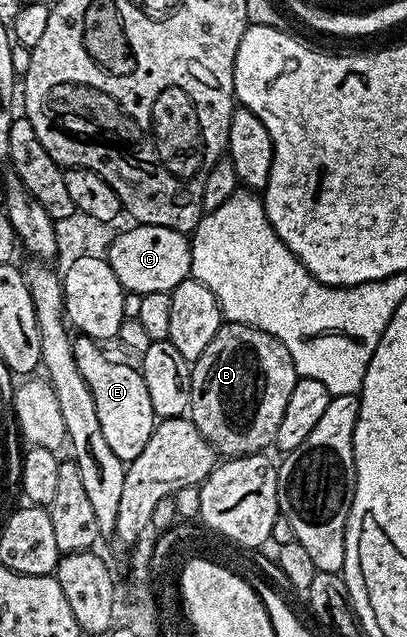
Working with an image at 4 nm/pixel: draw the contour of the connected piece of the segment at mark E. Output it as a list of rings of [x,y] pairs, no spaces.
[[[76,335],[72,339],[72,344],[74,361],[77,362],[77,368],[93,394],[101,432],[117,458],[128,464],[143,452],[157,423],[143,373],[136,367],[134,369],[129,364],[105,356],[100,350],[102,347],[89,336]]]

